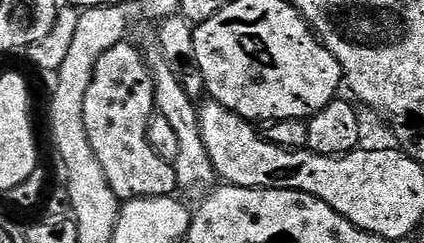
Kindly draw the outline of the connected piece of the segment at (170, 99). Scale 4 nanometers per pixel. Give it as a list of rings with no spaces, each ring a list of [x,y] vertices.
[[[151,44],[151,47],[146,47],[145,57],[147,66],[151,70],[151,79],[155,85],[155,105],[158,113],[165,120],[169,120],[169,124],[173,127],[173,132],[177,132],[177,150],[179,155],[173,164],[176,183],[180,187],[214,187],[217,182],[217,175],[213,164],[209,160],[209,152],[205,150],[205,140],[201,140],[199,106],[196,99],[190,98],[185,92],[185,88],[181,88],[177,76],[173,76],[173,68],[169,68],[169,64],[165,64],[165,56],[159,51],[158,45]]]

